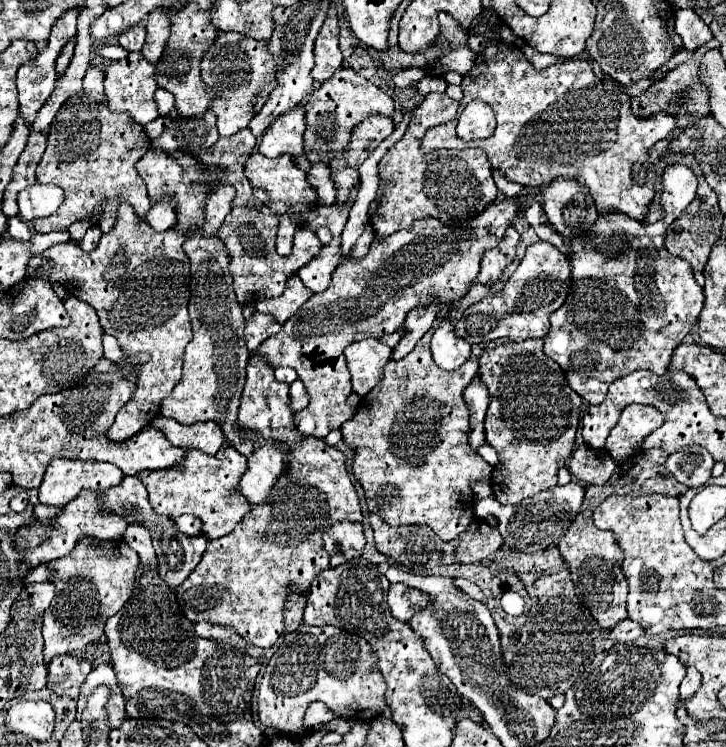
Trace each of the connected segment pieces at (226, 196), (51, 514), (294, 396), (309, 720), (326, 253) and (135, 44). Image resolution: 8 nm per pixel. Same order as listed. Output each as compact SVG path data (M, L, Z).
M217 185L211 195L207 195L207 205L205 205L205 225L203 225L203 235L215 235L231 211L231 203L235 199L235 187L233 185Z
M41 503L35 506L35 515L37 515L39 521L51 521L51 519L55 519L55 515L59 515L61 512L61 508L47 506Z
M297 379L291 383L291 409L293 411L301 411L303 407L307 407L309 403L309 395L305 391L305 385Z
M311 703L311 707L307 709L307 715L305 715L305 725L309 725L309 727L315 727L315 725L319 725L319 723L329 723L329 721L333 721L337 717L337 713L335 711L331 711L327 705L323 705L323 703Z
M333 235L331 243L327 243L327 247L323 247L323 251L315 259L311 259L301 271L297 271L297 275L313 293L323 293L331 283L335 267L339 267L339 261L343 259L345 257L341 253L341 235Z
M141 25L131 27L129 31L119 35L119 45L127 51L141 51L143 43L145 43L145 27L141 27Z

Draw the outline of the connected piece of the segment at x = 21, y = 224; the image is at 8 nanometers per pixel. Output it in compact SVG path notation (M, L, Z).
M9 217L7 223L9 223L9 235L13 239L21 239L21 241L29 241L31 239L31 231L29 231L25 221L21 221L19 217Z

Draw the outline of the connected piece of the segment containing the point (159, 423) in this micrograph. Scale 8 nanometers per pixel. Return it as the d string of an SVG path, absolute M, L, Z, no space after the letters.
M157 417L153 427L159 429L175 447L183 449L199 449L207 455L215 455L225 443L225 435L215 421L181 425L169 417Z

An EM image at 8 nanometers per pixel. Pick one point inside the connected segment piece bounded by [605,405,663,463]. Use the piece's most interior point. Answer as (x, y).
(637, 421)

